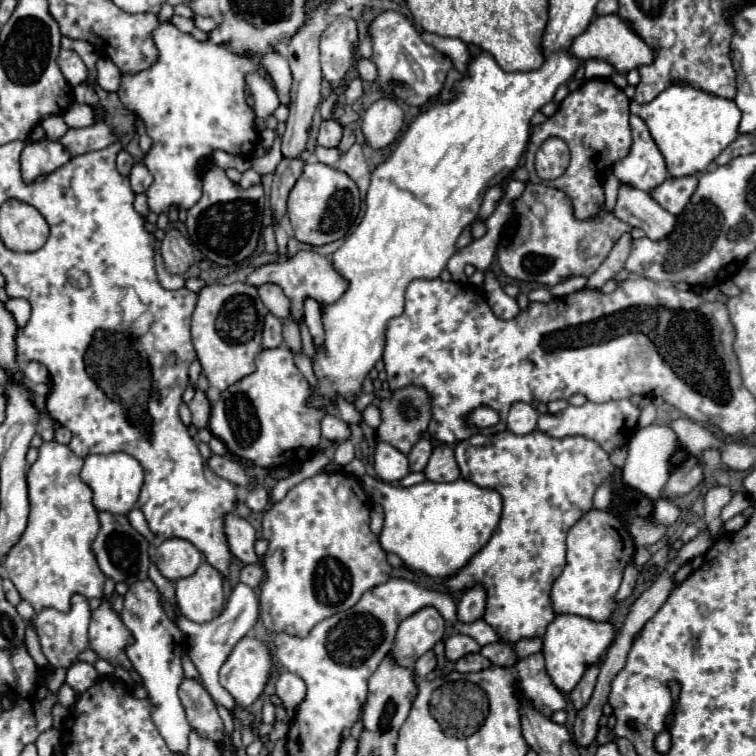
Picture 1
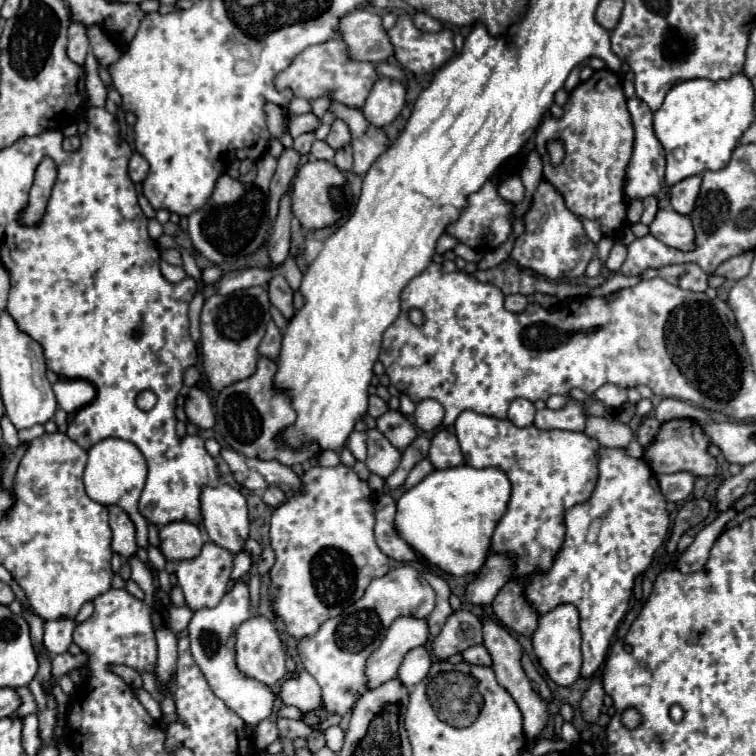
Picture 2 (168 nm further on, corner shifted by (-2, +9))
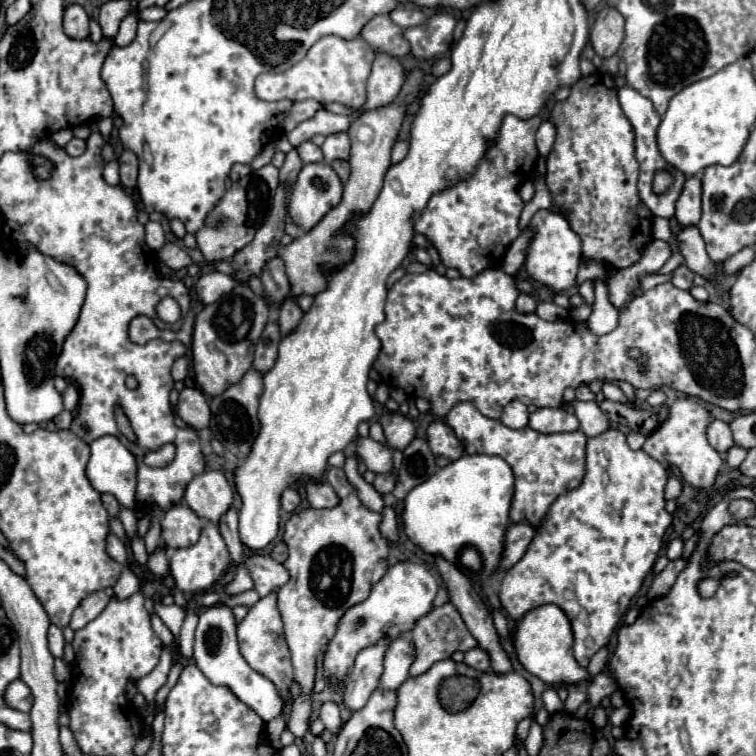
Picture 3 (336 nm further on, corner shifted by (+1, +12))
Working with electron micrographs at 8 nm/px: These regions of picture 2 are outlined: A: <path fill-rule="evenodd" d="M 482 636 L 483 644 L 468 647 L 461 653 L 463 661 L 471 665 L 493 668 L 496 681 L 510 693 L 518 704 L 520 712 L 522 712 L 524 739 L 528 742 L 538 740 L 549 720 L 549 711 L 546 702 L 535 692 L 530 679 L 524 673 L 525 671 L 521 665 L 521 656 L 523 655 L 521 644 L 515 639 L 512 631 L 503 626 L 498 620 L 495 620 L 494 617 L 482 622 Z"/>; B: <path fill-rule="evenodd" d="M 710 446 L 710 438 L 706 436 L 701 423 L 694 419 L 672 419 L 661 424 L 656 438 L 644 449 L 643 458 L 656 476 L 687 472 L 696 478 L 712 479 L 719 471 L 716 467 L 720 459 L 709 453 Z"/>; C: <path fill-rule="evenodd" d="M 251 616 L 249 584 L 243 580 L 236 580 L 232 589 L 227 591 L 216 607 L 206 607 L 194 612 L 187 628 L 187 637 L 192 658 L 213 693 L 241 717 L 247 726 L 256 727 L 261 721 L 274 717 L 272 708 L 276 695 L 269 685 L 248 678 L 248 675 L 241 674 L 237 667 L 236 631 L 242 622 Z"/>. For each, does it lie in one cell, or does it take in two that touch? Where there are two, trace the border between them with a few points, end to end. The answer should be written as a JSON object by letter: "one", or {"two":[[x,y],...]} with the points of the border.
{"A":{"two":[[483,643],[492,659],[492,666]]},"B":"one","C":"one"}

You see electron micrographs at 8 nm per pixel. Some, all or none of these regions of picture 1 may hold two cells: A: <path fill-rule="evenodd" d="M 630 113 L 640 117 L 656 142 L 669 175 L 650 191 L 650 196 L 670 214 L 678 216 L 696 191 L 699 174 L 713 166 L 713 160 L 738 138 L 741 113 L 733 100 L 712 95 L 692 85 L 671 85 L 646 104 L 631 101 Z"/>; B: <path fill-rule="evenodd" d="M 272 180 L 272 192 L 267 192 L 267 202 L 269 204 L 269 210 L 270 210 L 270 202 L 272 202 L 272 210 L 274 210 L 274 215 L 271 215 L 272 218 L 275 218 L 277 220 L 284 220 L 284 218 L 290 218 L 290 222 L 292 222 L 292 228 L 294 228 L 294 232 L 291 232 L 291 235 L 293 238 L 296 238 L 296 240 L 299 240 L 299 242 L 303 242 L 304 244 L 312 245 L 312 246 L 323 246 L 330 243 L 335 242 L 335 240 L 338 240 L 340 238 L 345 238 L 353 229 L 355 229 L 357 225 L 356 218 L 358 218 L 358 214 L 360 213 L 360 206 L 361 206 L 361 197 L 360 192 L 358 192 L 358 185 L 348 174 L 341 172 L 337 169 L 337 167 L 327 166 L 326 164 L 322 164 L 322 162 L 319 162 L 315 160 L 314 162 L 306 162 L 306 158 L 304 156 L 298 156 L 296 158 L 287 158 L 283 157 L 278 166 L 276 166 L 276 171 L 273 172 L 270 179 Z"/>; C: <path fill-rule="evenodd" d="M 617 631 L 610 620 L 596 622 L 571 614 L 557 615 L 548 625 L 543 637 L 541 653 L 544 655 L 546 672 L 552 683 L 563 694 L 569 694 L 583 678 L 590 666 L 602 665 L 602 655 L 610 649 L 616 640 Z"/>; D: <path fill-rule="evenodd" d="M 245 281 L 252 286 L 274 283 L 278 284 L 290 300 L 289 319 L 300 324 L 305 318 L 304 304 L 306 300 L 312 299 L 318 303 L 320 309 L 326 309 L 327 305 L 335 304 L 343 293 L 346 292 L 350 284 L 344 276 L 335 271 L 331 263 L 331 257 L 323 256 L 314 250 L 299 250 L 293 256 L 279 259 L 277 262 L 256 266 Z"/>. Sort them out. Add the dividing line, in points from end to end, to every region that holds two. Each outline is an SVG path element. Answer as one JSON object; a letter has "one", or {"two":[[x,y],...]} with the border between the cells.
{"A":{"two":[[698,174],[683,175],[669,175]]},"B":{"two":[[306,162],[303,165],[301,174],[289,190],[286,200],[285,217]]},"C":"one","D":"one"}

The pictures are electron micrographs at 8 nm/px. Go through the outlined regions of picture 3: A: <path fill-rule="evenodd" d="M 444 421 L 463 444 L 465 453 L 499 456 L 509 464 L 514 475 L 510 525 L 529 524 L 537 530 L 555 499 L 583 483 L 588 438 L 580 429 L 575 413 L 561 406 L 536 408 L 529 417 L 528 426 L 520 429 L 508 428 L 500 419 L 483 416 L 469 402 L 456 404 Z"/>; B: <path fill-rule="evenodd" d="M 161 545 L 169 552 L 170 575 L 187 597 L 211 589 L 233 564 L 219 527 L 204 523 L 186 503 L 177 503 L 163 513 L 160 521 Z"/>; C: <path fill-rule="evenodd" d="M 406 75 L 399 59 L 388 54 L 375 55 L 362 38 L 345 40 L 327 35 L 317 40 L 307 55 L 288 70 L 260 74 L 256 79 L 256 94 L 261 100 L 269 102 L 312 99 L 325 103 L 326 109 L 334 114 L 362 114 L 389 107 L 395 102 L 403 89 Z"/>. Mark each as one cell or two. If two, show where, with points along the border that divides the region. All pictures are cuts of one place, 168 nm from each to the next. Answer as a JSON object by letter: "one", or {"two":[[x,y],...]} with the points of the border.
{"A":{"two":[[528,425],[542,433],[579,429]]},"B":{"two":[[205,524],[201,528],[198,540],[192,545],[173,548],[170,551]]},"C":{"two":[[376,55],[366,79],[363,103],[356,108],[337,101],[329,102],[326,105]]}}

